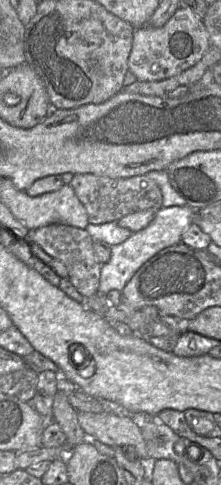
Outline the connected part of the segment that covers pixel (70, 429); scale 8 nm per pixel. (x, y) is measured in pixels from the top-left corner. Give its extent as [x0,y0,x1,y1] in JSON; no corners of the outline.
[52,391,85,447]

